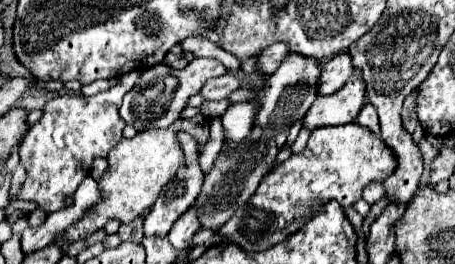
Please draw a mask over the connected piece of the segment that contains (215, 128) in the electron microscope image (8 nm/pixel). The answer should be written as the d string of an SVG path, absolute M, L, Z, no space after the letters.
M217 116L210 120L210 137L199 156L199 164L202 172L206 175L213 167L218 153L222 149L224 130L221 117Z

